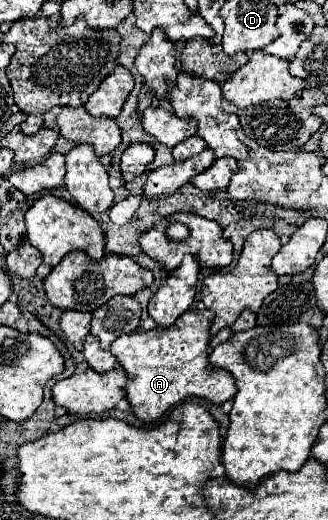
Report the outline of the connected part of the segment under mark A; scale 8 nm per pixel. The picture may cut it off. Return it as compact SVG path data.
M209 309L187 311L171 327L157 327L153 331L135 331L113 341L111 353L127 371L127 401L135 415L145 423L157 421L173 405L183 399L207 399L213 405L223 405L237 393L235 379L207 361L207 347L211 341L209 329L215 313Z

